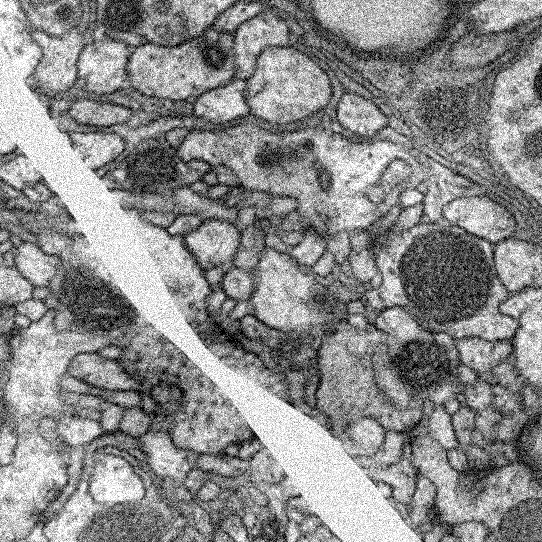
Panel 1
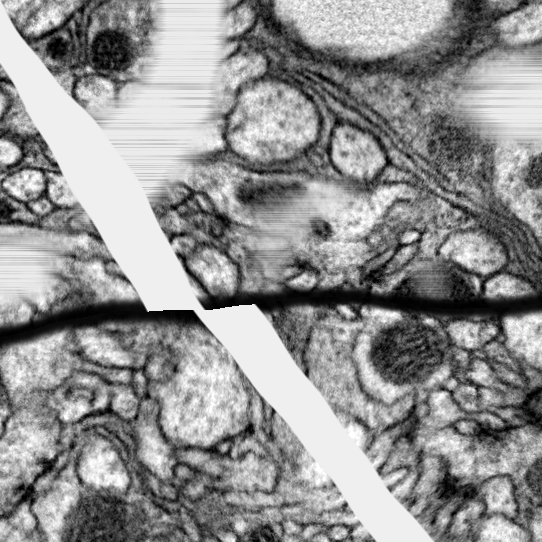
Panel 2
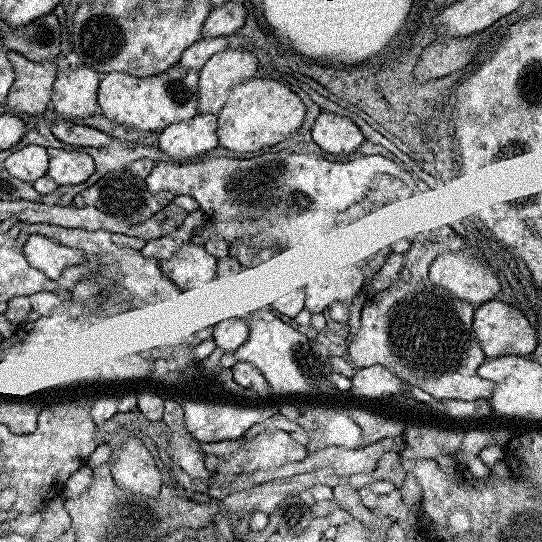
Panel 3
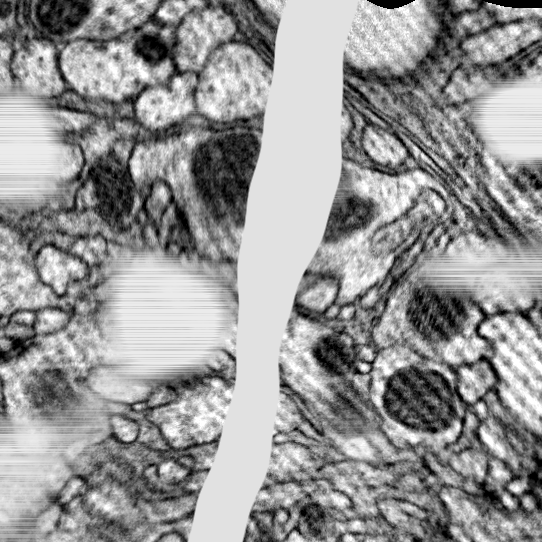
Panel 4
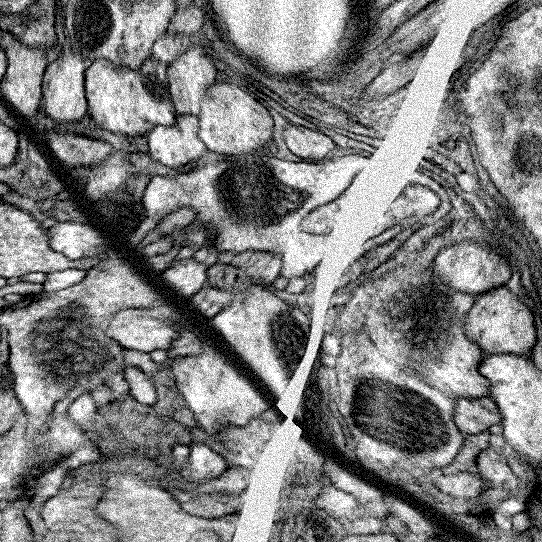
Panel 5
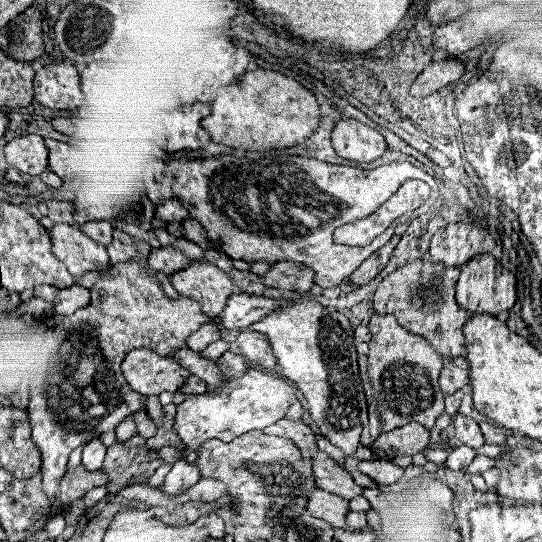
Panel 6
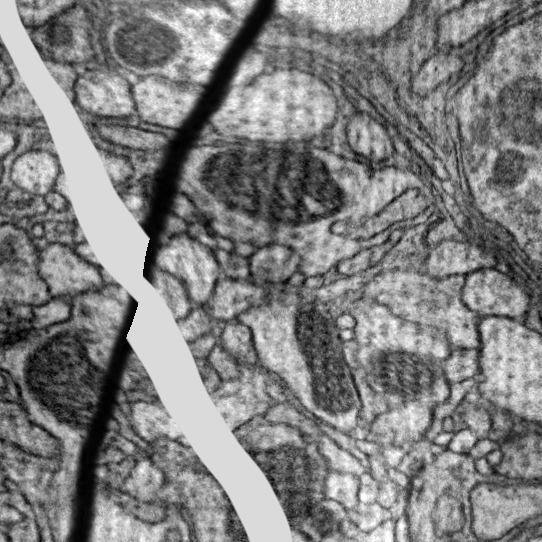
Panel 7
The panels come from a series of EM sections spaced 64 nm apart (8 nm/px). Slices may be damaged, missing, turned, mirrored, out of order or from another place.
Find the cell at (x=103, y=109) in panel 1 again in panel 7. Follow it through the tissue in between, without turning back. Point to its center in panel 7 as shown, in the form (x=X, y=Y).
(x=132, y=138)

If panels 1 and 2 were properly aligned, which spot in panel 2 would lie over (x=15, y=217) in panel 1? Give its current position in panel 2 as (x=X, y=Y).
(x=17, y=231)

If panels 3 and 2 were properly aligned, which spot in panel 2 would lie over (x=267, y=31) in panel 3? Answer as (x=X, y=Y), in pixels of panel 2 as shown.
(x=276, y=31)

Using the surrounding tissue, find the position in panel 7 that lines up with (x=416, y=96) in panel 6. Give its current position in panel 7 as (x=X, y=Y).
(x=421, y=88)

